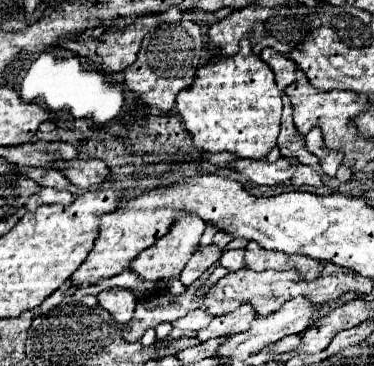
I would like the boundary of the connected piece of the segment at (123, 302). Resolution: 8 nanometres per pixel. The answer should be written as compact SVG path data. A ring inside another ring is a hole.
M108 288L98 294L98 302L106 308L118 322L128 322L134 316L136 298L128 288Z

